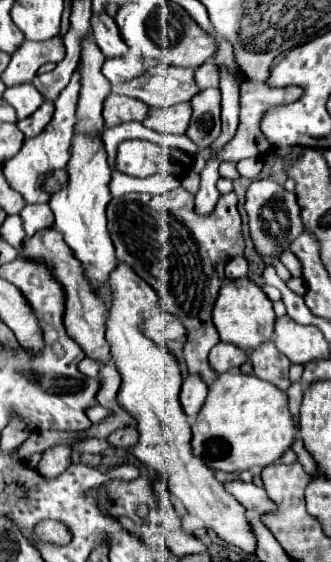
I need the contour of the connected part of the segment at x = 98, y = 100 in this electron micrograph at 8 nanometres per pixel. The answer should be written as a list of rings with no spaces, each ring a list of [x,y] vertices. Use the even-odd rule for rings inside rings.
[[[89,34],[83,36],[81,42],[81,60],[79,60],[79,74],[81,74],[81,94],[77,104],[77,124],[75,130],[105,130],[101,108],[111,92],[111,84],[101,74],[105,58],[103,52],[95,46]]]

